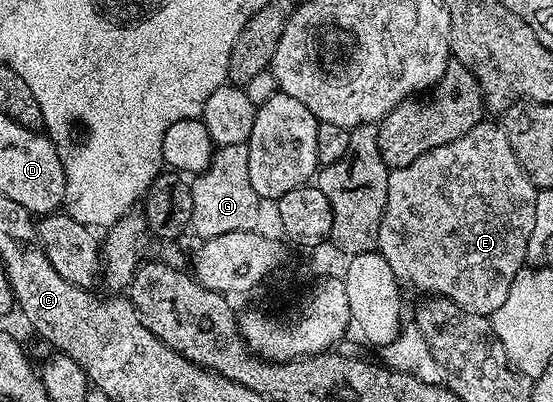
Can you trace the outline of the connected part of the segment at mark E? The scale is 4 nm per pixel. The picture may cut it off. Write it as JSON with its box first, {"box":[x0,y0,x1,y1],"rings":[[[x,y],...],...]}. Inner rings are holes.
{"box":[378,122,537,317],"rings":[[[484,122],[473,126],[469,134],[457,138],[457,142],[449,142],[445,146],[437,146],[437,150],[429,150],[429,154],[421,154],[417,162],[409,162],[409,166],[390,169],[389,190],[385,202],[385,214],[381,218],[381,230],[379,231],[378,253],[382,255],[389,266],[392,267],[400,285],[411,288],[420,288],[423,294],[434,294],[451,300],[457,306],[461,306],[470,312],[476,312],[485,317],[490,317],[509,298],[509,286],[513,286],[513,278],[528,263],[527,247],[531,244],[531,236],[536,235],[535,219],[537,218],[537,189],[525,174],[521,162],[517,162],[517,154],[513,154],[513,146],[509,146],[509,138],[505,130],[498,123]]]}

